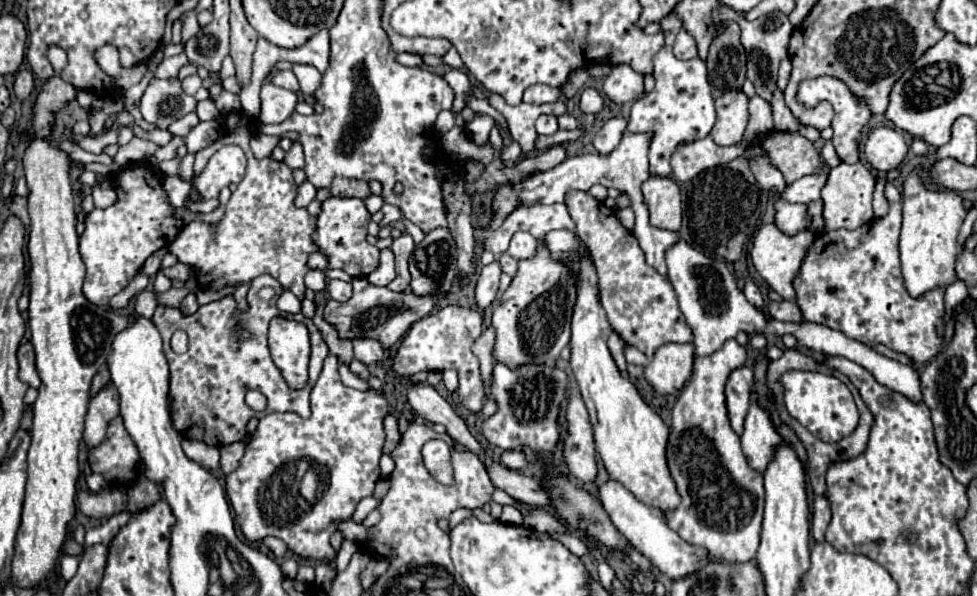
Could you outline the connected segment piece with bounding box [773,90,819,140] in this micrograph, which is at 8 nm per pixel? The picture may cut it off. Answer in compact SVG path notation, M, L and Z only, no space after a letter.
M775 90L773 94L773 120L775 120L775 128L783 130L783 132L797 132L809 140L817 140L819 132L811 126L803 126L785 106L783 102L783 94L779 90Z

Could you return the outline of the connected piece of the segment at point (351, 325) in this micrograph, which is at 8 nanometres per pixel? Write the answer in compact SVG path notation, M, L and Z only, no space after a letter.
M353 278L353 296L347 302L327 302L325 306L325 320L337 326L339 336L357 338L357 336L371 336L379 338L385 348L391 348L409 328L413 322L431 314L431 310L449 294L447 292L433 292L427 296L417 296L411 290L393 292L383 286L371 284L367 278Z

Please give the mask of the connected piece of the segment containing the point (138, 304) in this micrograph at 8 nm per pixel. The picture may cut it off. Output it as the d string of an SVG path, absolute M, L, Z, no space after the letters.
M143 290L135 296L135 312L145 316L145 318L151 318L153 316L153 310L157 306L157 300L155 300L155 292L153 290Z

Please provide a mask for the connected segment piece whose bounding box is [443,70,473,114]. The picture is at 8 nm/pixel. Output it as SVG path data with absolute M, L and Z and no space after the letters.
M449 70L443 78L451 84L451 90L455 94L451 112L459 114L463 108L467 108L467 102L473 98L473 84L463 70Z

